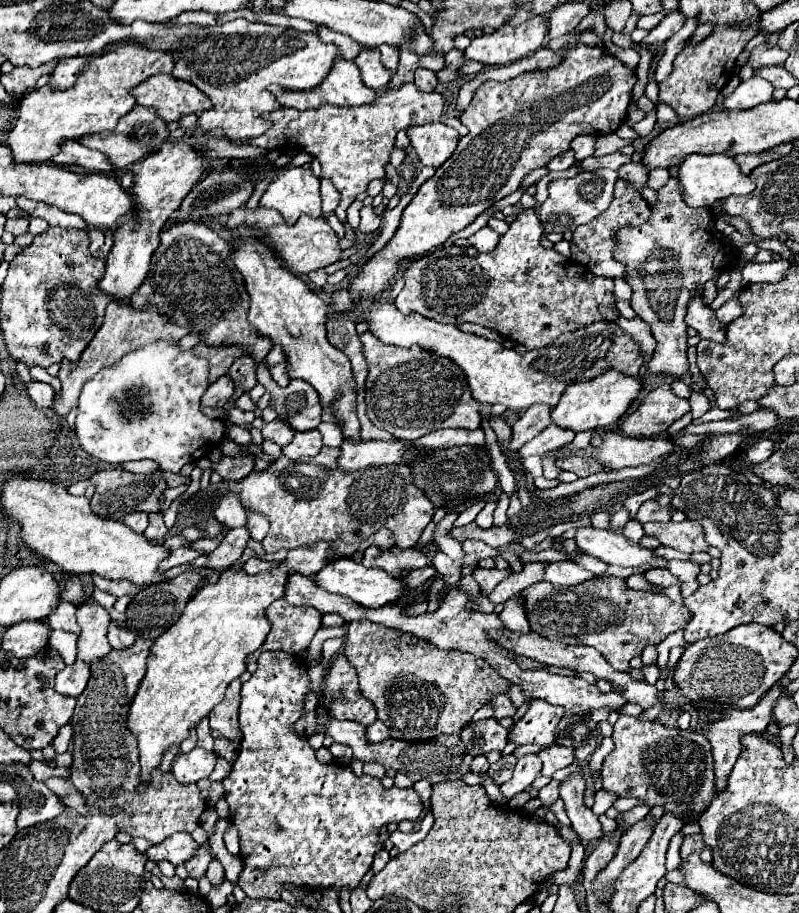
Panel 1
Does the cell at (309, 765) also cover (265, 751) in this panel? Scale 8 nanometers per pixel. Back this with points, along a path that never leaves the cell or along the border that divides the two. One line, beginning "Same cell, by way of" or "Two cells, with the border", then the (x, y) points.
Same cell, by way of (285, 751)

